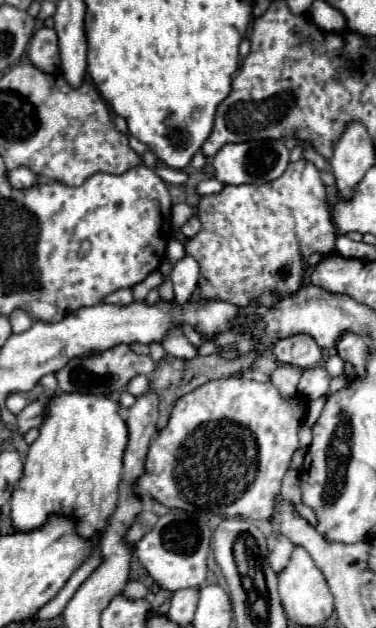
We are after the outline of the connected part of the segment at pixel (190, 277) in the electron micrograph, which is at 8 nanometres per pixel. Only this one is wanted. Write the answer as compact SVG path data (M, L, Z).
M184 256L182 260L178 260L172 268L170 280L174 284L174 296L176 296L176 304L182 306L190 300L190 296L194 294L194 290L198 288L198 262L190 256Z

